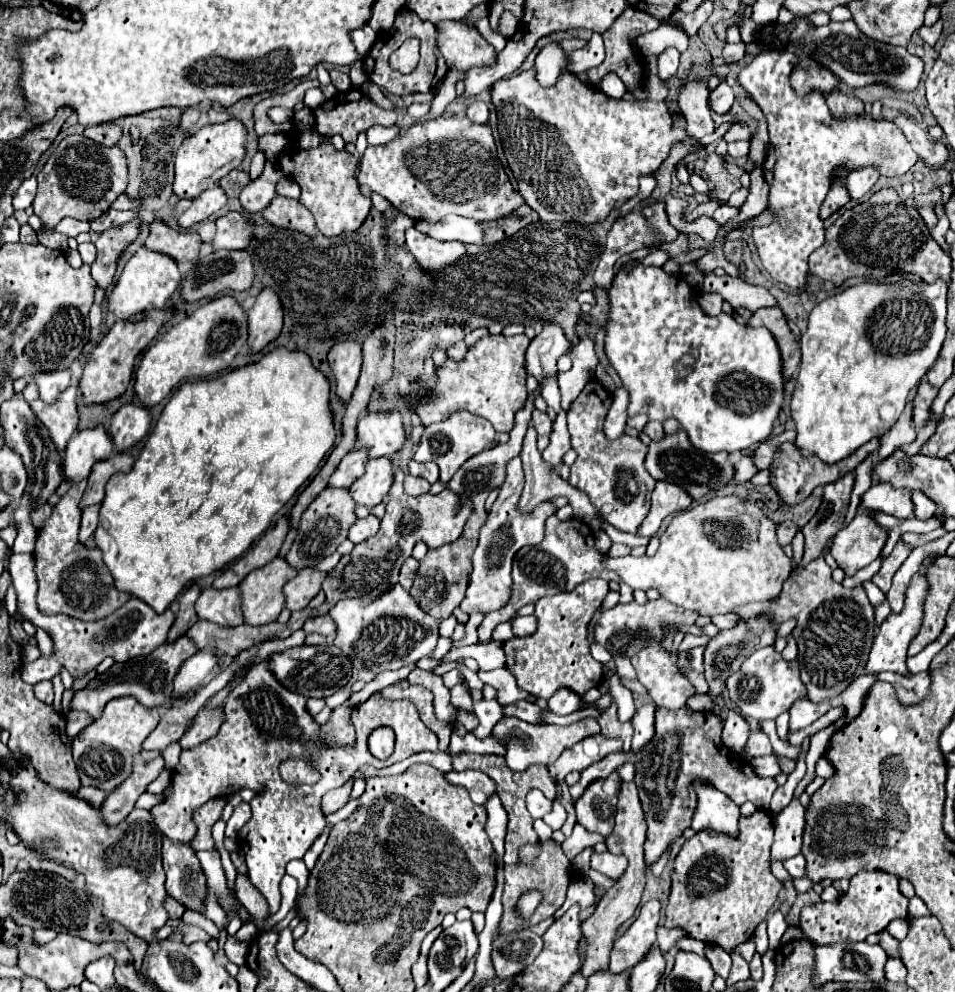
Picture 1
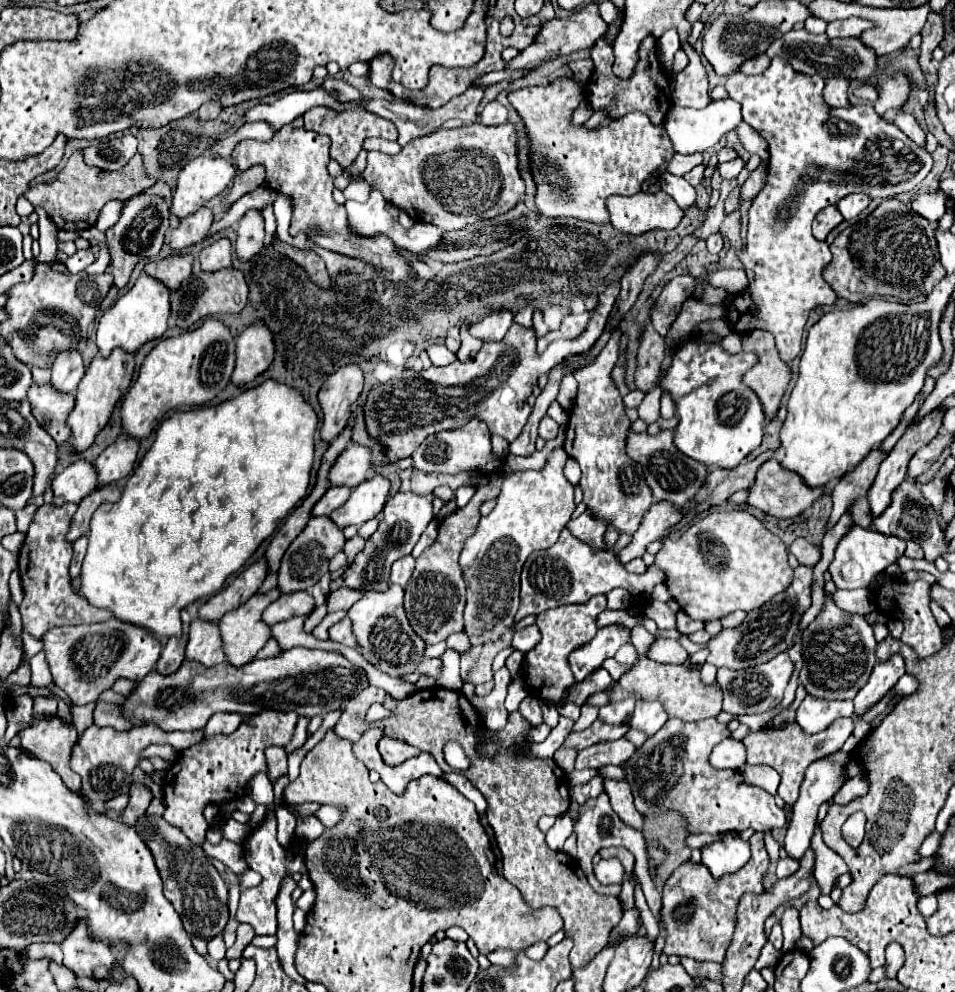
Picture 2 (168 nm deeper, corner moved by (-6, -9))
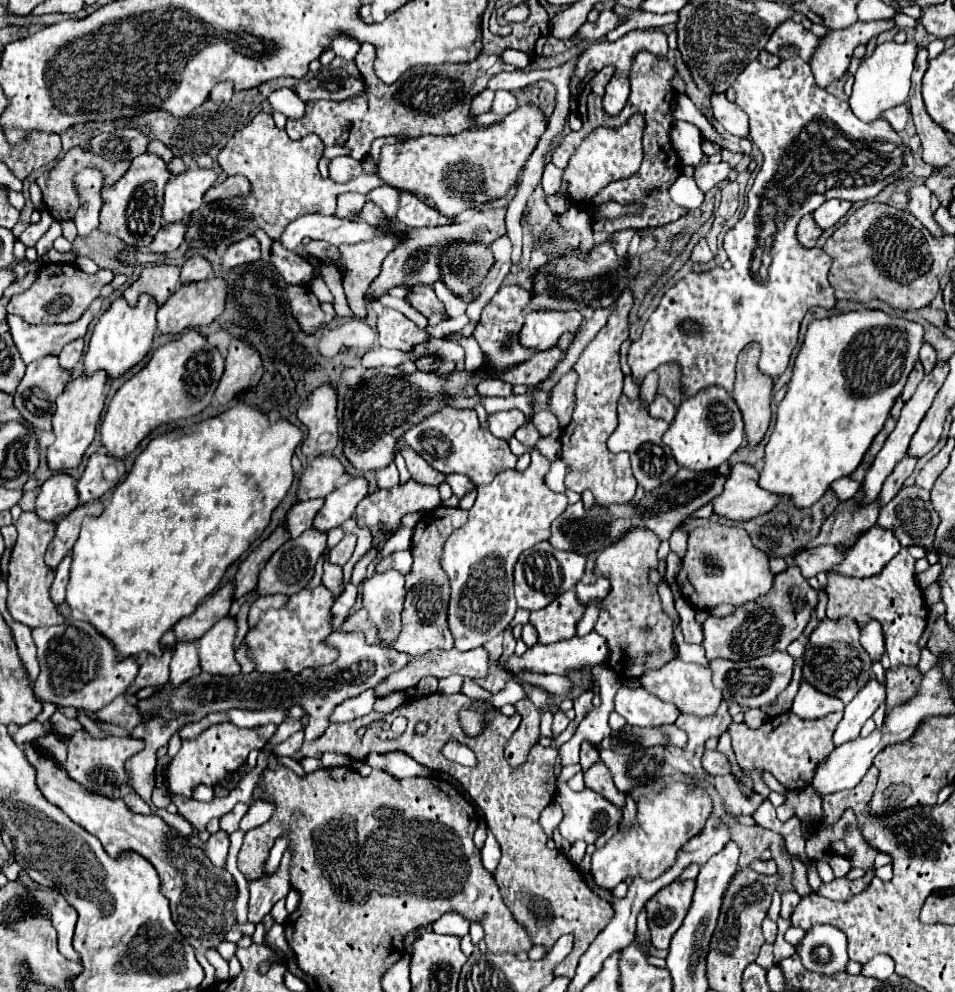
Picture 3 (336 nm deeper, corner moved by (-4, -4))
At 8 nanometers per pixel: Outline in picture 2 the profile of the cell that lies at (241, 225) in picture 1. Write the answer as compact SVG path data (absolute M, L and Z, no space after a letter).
M217 240L215 244L203 248L197 256L199 264L201 264L201 270L203 272L215 272L215 270L223 270L223 268L229 268L231 266L231 242L229 240Z

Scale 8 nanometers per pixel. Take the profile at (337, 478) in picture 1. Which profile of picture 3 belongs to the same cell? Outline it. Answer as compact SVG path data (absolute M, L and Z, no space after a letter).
M309 499L309 501L301 501L297 505L293 505L287 513L285 527L289 529L291 537L299 537L305 529L311 527L313 517L317 515L317 511L325 505L325 499Z

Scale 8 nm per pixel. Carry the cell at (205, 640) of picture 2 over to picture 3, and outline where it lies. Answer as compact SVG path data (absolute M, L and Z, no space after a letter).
M179 641L171 659L171 685L181 685L189 677L201 673L201 663L197 655L197 641Z

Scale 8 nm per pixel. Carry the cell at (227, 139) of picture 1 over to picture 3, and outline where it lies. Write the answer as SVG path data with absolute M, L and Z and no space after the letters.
M191 167L177 177L171 177L165 185L165 201L163 201L163 221L181 221L189 217L195 209L201 207L203 195L217 181L217 173L213 169Z

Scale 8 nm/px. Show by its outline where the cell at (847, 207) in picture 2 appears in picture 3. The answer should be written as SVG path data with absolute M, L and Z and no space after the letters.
M829 199L829 201L825 201L825 205L821 205L817 211L813 211L813 217L817 219L817 225L821 225L821 229L829 229L851 209L851 205L853 205L851 201Z

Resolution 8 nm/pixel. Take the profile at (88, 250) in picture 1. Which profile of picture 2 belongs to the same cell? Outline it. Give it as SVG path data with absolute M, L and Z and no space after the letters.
M77 250L73 256L69 256L69 258L65 260L65 266L67 266L67 270L71 270L71 272L81 272L81 270L85 270L93 260L95 260L95 256L93 256L91 250Z

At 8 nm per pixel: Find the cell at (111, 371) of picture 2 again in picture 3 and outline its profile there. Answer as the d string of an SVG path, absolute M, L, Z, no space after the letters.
M95 371L89 375L81 375L73 381L69 381L67 389L63 391L63 395L57 399L57 413L53 417L53 435L55 441L49 445L47 449L47 463L51 469L61 471L61 469L71 469L77 467L83 453L87 451L87 447L91 445L91 441L95 439L97 433L97 423L101 419L103 407L105 407L105 389L107 389L107 373L105 371Z

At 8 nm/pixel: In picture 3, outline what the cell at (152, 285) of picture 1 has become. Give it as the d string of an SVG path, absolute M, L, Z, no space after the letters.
M147 293L139 295L137 305L129 305L125 297L119 297L111 303L111 307L99 317L87 353L85 353L85 373L91 375L97 369L105 369L109 379L121 377L127 369L137 365L151 349L153 337L157 333L157 301Z

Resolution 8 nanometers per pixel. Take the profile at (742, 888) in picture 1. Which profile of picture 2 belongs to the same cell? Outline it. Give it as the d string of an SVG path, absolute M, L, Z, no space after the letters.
M755 832L749 838L751 858L749 862L731 876L715 880L703 864L681 864L665 882L661 898L661 922L665 924L665 946L663 954L687 956L695 960L723 962L725 950L731 944L735 932L735 910L737 902L745 892L763 892L763 874L769 864L769 856L763 842L763 832Z

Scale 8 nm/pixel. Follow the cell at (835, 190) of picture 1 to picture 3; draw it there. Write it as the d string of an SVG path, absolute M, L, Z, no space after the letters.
M805 215L801 221L799 221L799 227L797 227L797 237L799 241L805 245L805 247L815 247L817 239L821 237L821 227L815 223L813 215Z

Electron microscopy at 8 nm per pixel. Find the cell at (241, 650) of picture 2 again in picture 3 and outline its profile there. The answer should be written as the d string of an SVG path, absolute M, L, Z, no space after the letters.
M223 617L209 629L199 645L199 657L203 671L213 675L237 675L241 665L235 659L235 637L237 637L237 617Z

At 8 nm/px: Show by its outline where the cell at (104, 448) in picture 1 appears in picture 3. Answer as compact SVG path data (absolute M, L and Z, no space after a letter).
M55 473L41 485L35 513L41 519L57 521L77 505L79 505L77 481L67 473Z

